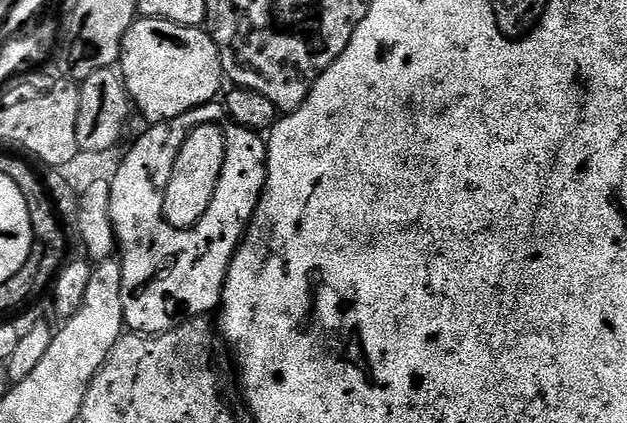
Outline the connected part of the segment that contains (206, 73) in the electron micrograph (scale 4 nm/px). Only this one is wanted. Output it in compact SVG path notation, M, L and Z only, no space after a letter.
M138 17L131 24L121 45L119 73L129 93L132 105L146 118L146 123L166 122L214 101L222 93L223 71L213 37L196 26L180 26L158 18Z

